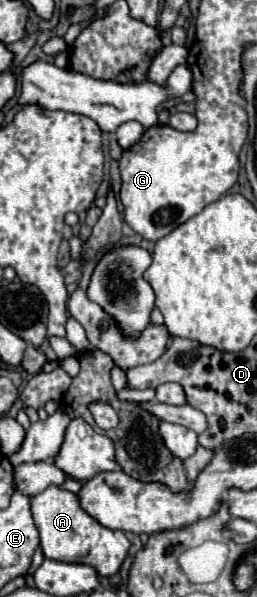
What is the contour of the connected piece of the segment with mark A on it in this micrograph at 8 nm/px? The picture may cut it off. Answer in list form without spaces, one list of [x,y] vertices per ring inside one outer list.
[[[48,486],[44,492],[36,494],[30,500],[30,504],[32,504],[34,524],[40,532],[40,546],[46,558],[58,562],[88,564],[104,578],[110,578],[120,570],[130,550],[128,538],[124,536],[122,530],[104,528],[90,514],[86,514],[78,504],[76,494],[68,490],[60,490],[58,486]]]

